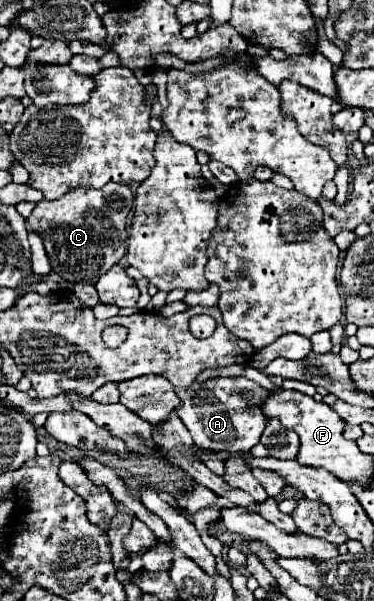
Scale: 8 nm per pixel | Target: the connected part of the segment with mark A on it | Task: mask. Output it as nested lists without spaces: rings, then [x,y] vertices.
[[[211,378],[207,382],[193,382],[189,388],[177,388],[181,406],[177,416],[187,426],[193,442],[205,450],[247,452],[257,442],[265,428],[265,416],[255,404],[267,398],[267,390],[247,378]]]

